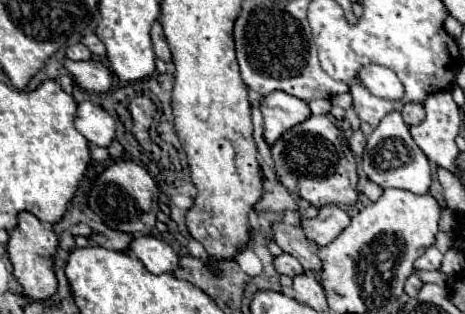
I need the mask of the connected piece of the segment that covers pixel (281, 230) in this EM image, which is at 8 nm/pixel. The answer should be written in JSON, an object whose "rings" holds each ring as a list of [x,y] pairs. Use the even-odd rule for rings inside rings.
{"rings":[[[278,222],[272,226],[274,230],[274,242],[286,252],[292,254],[294,258],[298,258],[304,266],[304,270],[310,272],[320,272],[322,270],[322,260],[318,256],[318,244],[312,244],[312,240],[308,240],[304,236],[304,230],[298,226],[290,226],[286,222]]]}

